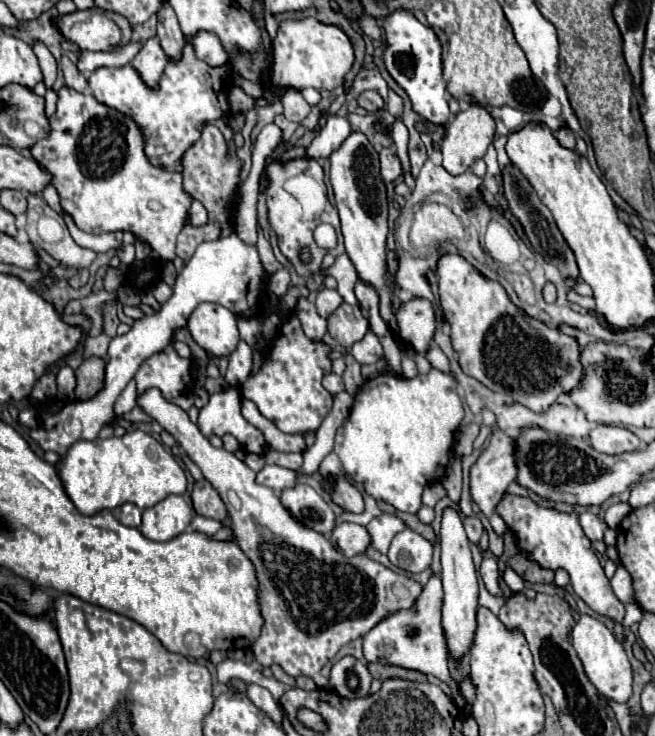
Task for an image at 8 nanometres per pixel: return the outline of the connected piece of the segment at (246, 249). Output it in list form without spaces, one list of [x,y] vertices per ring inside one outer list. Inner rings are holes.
[[[230,234],[230,236],[214,240],[214,242],[202,242],[196,248],[194,256],[186,262],[184,270],[178,274],[172,298],[166,304],[162,304],[162,308],[158,312],[154,312],[152,316],[144,316],[140,320],[134,320],[132,328],[124,336],[112,338],[112,342],[108,346],[108,358],[106,358],[104,388],[88,400],[66,402],[56,412],[50,412],[50,410],[42,412],[38,428],[30,430],[30,438],[42,450],[52,450],[52,452],[64,456],[68,452],[68,448],[76,442],[64,430],[64,422],[76,418],[82,424],[80,438],[82,440],[94,440],[106,424],[112,424],[116,420],[114,402],[116,402],[118,394],[126,388],[126,384],[134,378],[138,366],[146,358],[150,358],[152,354],[156,354],[156,352],[160,352],[160,350],[164,350],[172,344],[174,332],[178,328],[186,326],[188,316],[192,314],[192,310],[198,304],[216,302],[216,304],[228,308],[230,312],[234,312],[236,316],[242,316],[242,318],[252,316],[256,312],[256,306],[258,306],[258,296],[260,296],[260,290],[262,290],[264,274],[266,272],[264,272],[264,266],[260,262],[258,248],[250,246],[250,244],[244,244],[236,234]]]

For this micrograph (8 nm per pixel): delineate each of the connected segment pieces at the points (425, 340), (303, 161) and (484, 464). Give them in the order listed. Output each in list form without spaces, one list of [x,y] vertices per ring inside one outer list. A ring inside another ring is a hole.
[[[414,298],[396,312],[400,338],[416,354],[426,354],[436,330],[436,318],[432,304],[424,298]]]
[[[298,158],[298,160],[290,160],[290,162],[286,162],[286,164],[272,162],[272,164],[268,164],[268,170],[266,170],[266,172],[268,172],[268,180],[270,180],[268,190],[266,190],[266,204],[268,204],[268,220],[270,220],[270,226],[272,226],[272,230],[274,230],[276,236],[278,236],[278,246],[280,246],[282,254],[292,262],[296,274],[302,276],[302,278],[308,278],[310,274],[314,274],[314,272],[320,270],[320,264],[322,264],[322,258],[326,256],[326,250],[320,248],[320,246],[314,242],[314,238],[312,238],[312,232],[314,232],[314,228],[316,228],[318,222],[316,222],[316,220],[312,220],[312,222],[302,222],[302,220],[300,220],[300,206],[298,206],[298,202],[296,202],[294,198],[290,198],[288,192],[284,192],[282,184],[284,184],[290,176],[298,176],[298,174],[312,176],[314,180],[324,180],[322,166],[320,166],[314,158]],[[300,246],[308,246],[308,248],[312,250],[312,262],[310,262],[310,264],[302,264],[302,262],[300,262],[300,258],[298,258]]]
[[[492,426],[492,438],[490,438],[488,448],[482,450],[478,460],[470,468],[470,496],[476,502],[476,506],[490,518],[490,524],[498,534],[506,532],[506,524],[498,514],[494,514],[494,508],[500,502],[500,498],[504,496],[508,484],[514,480],[514,476],[516,476],[514,438],[506,436],[502,430],[498,430],[498,426]]]

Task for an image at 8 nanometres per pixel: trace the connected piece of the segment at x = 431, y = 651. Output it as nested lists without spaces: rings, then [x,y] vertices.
[[[432,576],[424,586],[424,594],[416,598],[416,606],[412,610],[398,610],[396,614],[388,614],[388,618],[380,620],[366,636],[364,636],[364,658],[368,662],[392,664],[408,670],[418,670],[422,674],[432,674],[438,680],[444,680],[452,688],[452,698],[462,708],[464,698],[454,686],[454,680],[448,674],[448,644],[444,638],[444,630],[440,624],[440,608],[442,608],[442,582],[440,576]]]

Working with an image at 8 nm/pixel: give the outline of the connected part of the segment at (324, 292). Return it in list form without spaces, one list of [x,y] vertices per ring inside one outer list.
[[[320,288],[318,290],[316,310],[318,310],[318,314],[322,318],[328,318],[340,304],[342,304],[342,296],[336,290],[328,290],[328,288]]]

